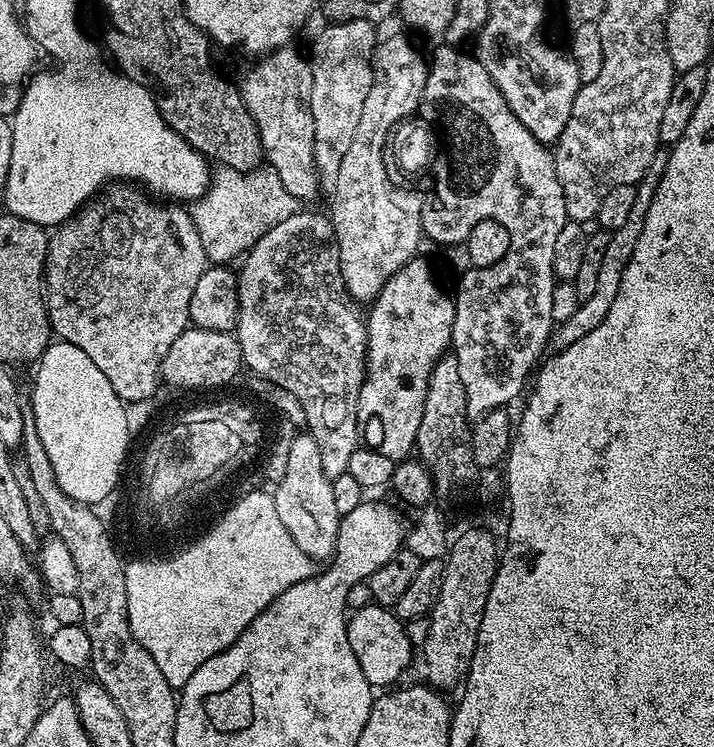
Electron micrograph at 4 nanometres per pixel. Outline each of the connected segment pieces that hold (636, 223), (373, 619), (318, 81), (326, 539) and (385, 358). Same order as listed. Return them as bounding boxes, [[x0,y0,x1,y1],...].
[[550,146,669,349],[348,602,414,690],[310,20,378,186],[274,430,342,561],[356,259,456,462]]

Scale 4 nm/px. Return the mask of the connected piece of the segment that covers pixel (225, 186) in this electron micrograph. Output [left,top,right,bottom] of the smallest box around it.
[190,165,302,263]

